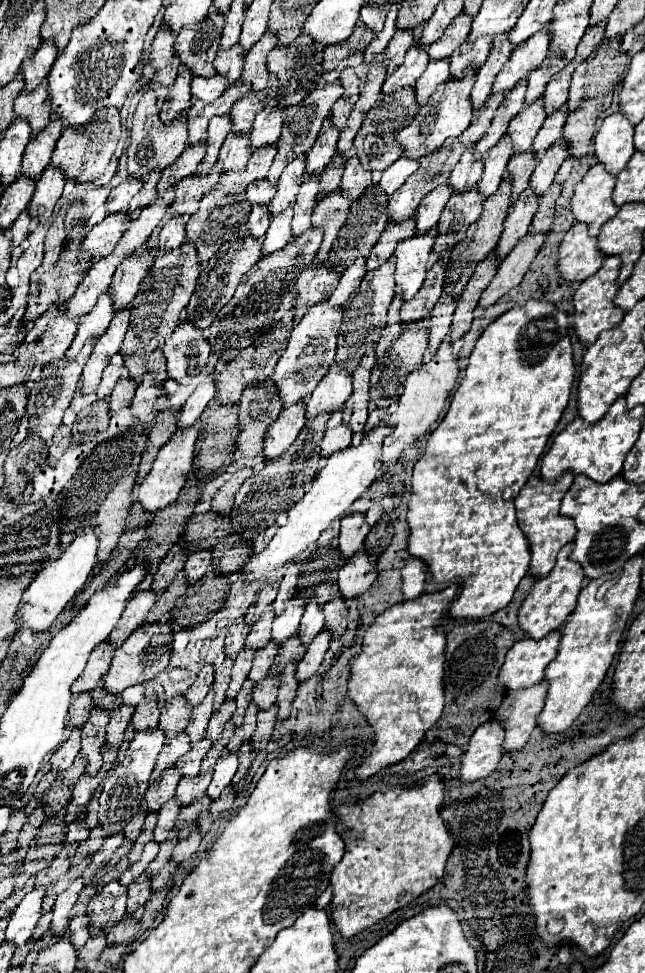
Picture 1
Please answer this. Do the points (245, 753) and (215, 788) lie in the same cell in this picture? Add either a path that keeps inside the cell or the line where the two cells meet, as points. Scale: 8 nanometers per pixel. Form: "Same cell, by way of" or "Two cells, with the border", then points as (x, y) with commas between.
Two cells, with the border (232, 784), (232, 779), (236, 774), (239, 765), (239, 758), (237, 754), (238, 752)

